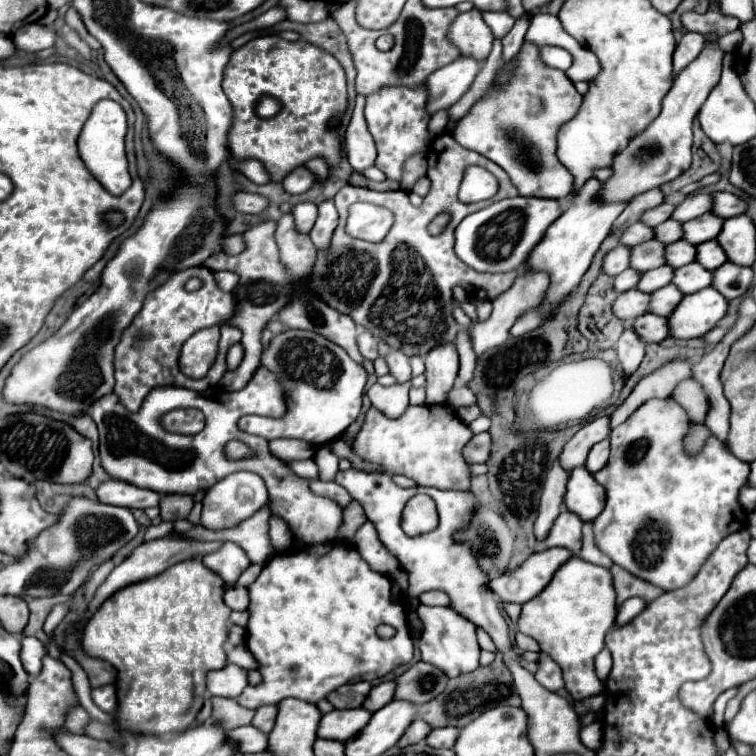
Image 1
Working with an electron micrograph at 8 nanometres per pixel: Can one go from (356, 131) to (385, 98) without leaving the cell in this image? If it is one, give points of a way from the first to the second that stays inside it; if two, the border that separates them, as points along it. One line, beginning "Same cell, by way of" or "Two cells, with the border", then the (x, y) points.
Two cells, with the border (365, 98), (364, 117), (366, 118), (368, 131), (370, 131), (370, 133), (372, 134), (377, 149), (377, 157), (374, 166)

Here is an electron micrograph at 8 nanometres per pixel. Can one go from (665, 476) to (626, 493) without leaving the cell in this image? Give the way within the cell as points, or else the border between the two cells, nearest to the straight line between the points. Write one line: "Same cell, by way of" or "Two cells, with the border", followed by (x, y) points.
Same cell, by way of (646, 481)

